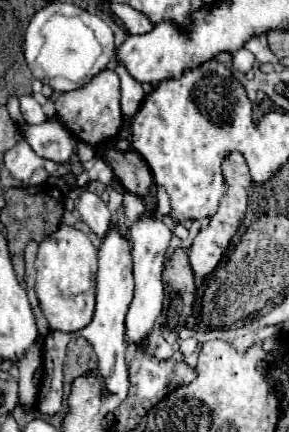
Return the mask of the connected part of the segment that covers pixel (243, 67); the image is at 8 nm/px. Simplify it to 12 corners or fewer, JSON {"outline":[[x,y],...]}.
{"outline":[[247,49],[233,55],[233,65],[247,73],[255,63],[255,55]]}

